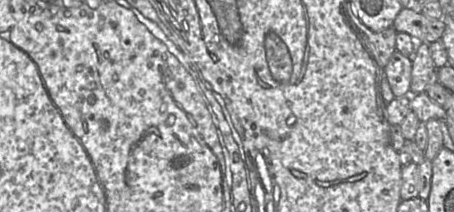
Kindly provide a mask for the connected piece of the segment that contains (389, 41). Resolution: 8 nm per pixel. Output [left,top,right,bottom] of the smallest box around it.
[355,20,397,68]

